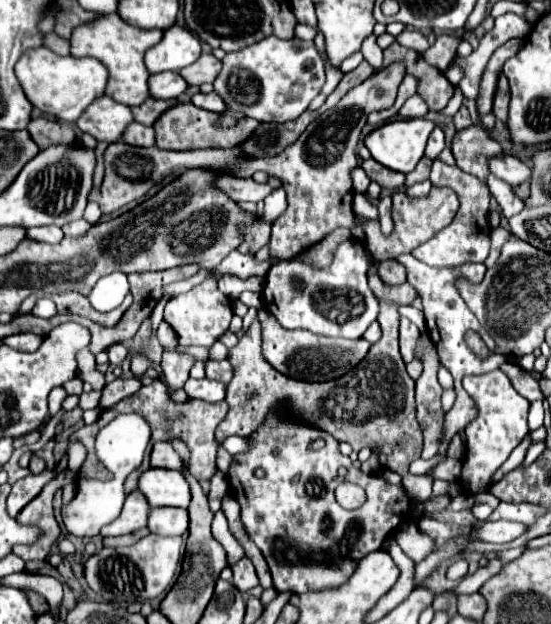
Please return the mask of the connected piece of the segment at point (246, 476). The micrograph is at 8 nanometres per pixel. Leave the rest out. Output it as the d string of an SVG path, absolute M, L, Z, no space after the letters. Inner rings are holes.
M279 403L275 409L271 409L265 415L263 425L259 425L259 429L249 435L249 441L251 441L249 451L233 455L231 467L227 471L227 481L231 495L241 505L243 527L251 537L251 541L261 549L271 569L273 585L279 593L281 591L307 593L307 591L321 591L325 587L343 585L343 581L347 581L347 577L351 577L351 573L355 571L357 563L367 553L381 549L385 537L393 533L407 519L411 501L403 485L389 485L387 481L375 475L365 475L359 469L355 469L351 459L339 453L339 441L333 435L295 419L291 413L287 413L287 407L283 403ZM275 447L279 449L279 457L273 455ZM257 467L263 467L267 471L263 479L257 479L253 475ZM339 467L345 467L347 475L341 477ZM341 481L357 483L367 491L367 501L363 507L355 511L345 511L343 507L339 507L333 491Z

